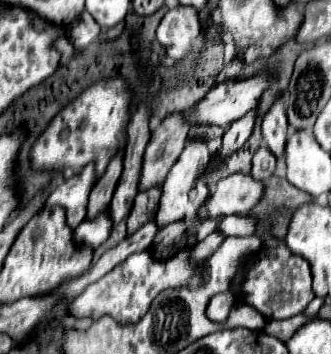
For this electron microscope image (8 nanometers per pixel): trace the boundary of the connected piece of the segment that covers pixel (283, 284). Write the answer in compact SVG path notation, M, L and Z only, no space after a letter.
M279 244L277 248L261 248L255 254L255 264L245 272L243 302L257 308L269 320L283 320L301 314L313 298L309 262L305 258L289 252L285 244Z

